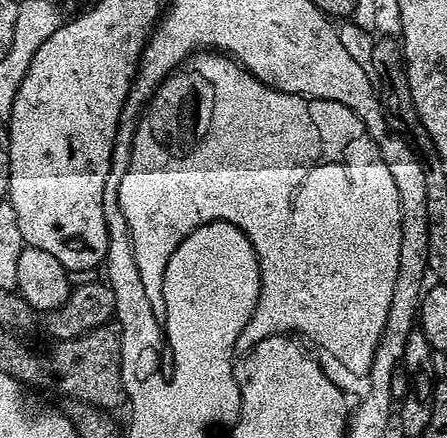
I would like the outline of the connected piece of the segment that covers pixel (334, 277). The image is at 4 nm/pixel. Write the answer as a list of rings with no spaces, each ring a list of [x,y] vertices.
[[[197,52],[164,79],[164,83],[144,107],[144,113],[141,114],[132,137],[130,164],[122,176],[116,199],[122,208],[122,216],[126,216],[138,276],[142,280],[146,297],[150,300],[150,308],[154,308],[157,316],[165,313],[162,284],[166,276],[166,264],[170,264],[174,248],[178,248],[178,244],[182,244],[182,240],[186,240],[186,236],[190,236],[190,232],[194,232],[199,226],[211,222],[229,222],[250,240],[260,265],[260,299],[254,308],[254,316],[250,316],[246,328],[242,328],[235,349],[240,352],[253,350],[262,340],[275,334],[299,336],[301,339],[309,338],[318,349],[325,350],[330,357],[336,358],[342,369],[361,376],[372,373],[374,352],[378,348],[382,328],[386,328],[386,312],[390,312],[390,300],[394,297],[398,280],[398,256],[402,248],[402,208],[398,200],[398,184],[394,184],[390,168],[386,168],[376,141],[368,134],[364,122],[353,110],[334,100],[306,98],[303,94],[287,94],[276,90],[273,86],[258,81],[251,72],[227,54]]]

